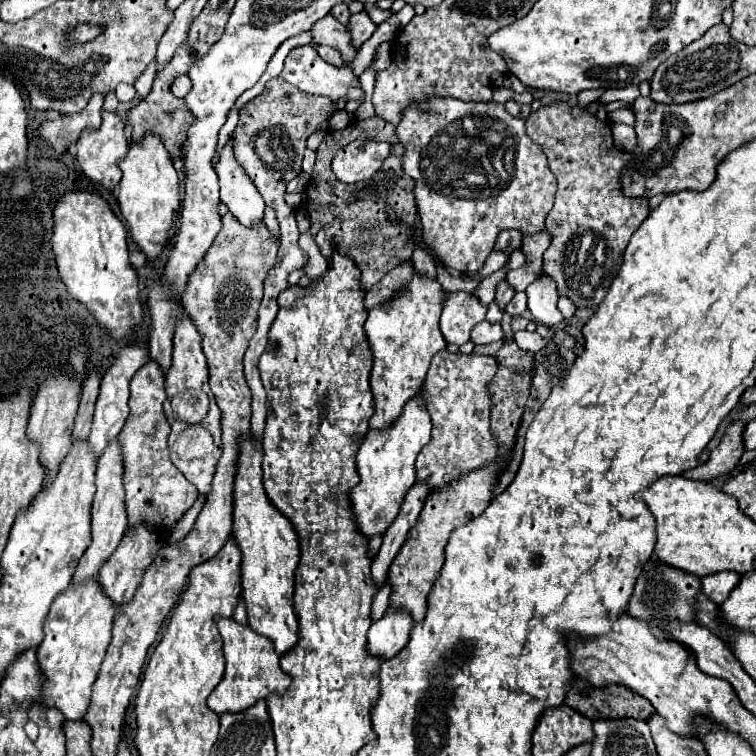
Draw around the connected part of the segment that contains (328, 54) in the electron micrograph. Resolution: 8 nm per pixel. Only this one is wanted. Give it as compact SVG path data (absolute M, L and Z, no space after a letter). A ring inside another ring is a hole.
M317 47L317 53L331 65L337 65L341 67L343 65L343 59L341 59L341 53L335 49L335 47Z

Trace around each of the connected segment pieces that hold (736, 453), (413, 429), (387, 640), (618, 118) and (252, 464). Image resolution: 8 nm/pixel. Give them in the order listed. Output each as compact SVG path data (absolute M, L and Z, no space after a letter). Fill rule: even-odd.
M733 421L727 427L721 443L711 451L709 461L691 471L685 471L683 475L689 479L713 481L715 477L719 477L723 473L731 473L737 467L737 463L745 451L743 431L745 431L745 421Z
M423 391L407 401L401 415L387 429L369 429L365 441L357 453L359 485L351 491L353 513L357 515L357 525L365 537L383 535L387 527L395 521L401 501L409 487L415 483L415 459L419 451L431 439L431 417L423 401Z
M389 605L385 615L379 621L375 621L367 633L369 651L381 659L391 659L407 645L411 629L413 617L409 617L405 609Z
M617 109L609 113L609 121L613 123L625 123L625 125L634 126L635 116L631 109Z
M247 435L245 439L241 439L241 449L239 449L239 457L237 457L237 473L235 473L235 483L233 483L233 539L241 551L241 597L247 605L247 617L249 617L249 627L265 637L269 637L275 645L275 651L279 655L283 655L285 651L289 651L297 639L297 615L293 609L293 575L299 563L299 541L297 541L297 533L293 529L293 525L289 523L289 519L285 519L285 515L281 515L273 503L267 499L267 493L263 489L263 481L261 481L261 457L263 457L263 449L261 443L257 439L253 439L251 435Z

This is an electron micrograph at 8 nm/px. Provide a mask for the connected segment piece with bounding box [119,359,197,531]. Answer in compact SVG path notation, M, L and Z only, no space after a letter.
M149 361L143 365L133 381L131 381L131 399L129 399L129 419L125 423L125 429L119 433L121 453L125 459L125 495L127 495L127 515L129 515L129 527L135 527L139 523L147 523L155 529L171 529L195 503L197 489L181 475L181 471L171 463L169 449L167 449L167 437L171 433L171 427L167 423L167 417L163 413L163 401L165 401L165 377L163 369L157 361Z

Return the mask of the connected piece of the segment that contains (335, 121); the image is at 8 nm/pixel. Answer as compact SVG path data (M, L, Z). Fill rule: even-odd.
M337 111L331 115L329 119L329 129L345 129L349 123L351 123L353 115L347 113L347 111Z

